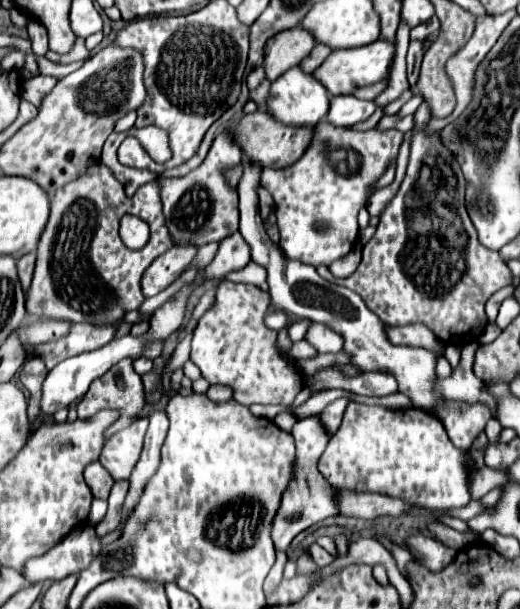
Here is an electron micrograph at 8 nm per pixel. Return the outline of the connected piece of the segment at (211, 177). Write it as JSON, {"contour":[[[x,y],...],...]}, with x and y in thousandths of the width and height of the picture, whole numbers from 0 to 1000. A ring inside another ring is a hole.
{"contour":[[[417,222],[398,261],[367,284],[344,294],[317,294],[306,291],[310,297],[310,333],[313,333],[313,350],[321,363],[321,376],[333,386],[337,402],[375,402],[387,406],[406,396],[425,396],[440,383],[456,379],[456,317],[440,310],[429,278],[444,274],[452,268],[463,268],[463,245],[448,238],[440,225]]]}

